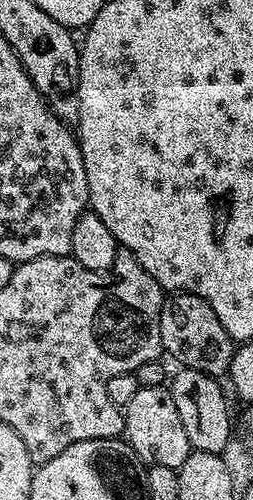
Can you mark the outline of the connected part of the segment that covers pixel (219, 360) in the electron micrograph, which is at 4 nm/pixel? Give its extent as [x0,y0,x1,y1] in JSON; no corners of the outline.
[160,292,236,376]

